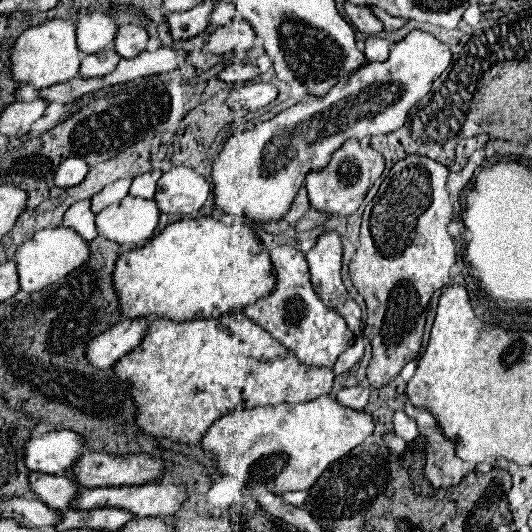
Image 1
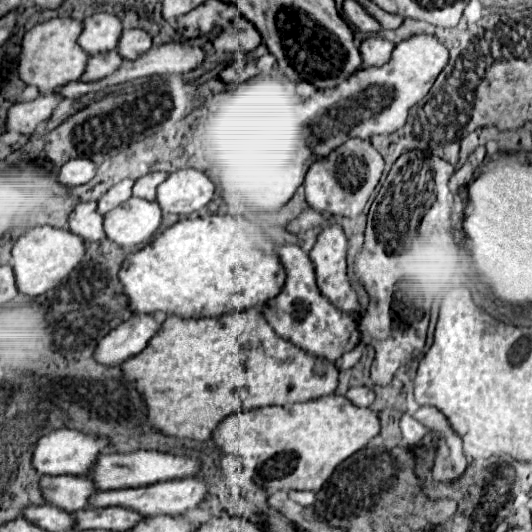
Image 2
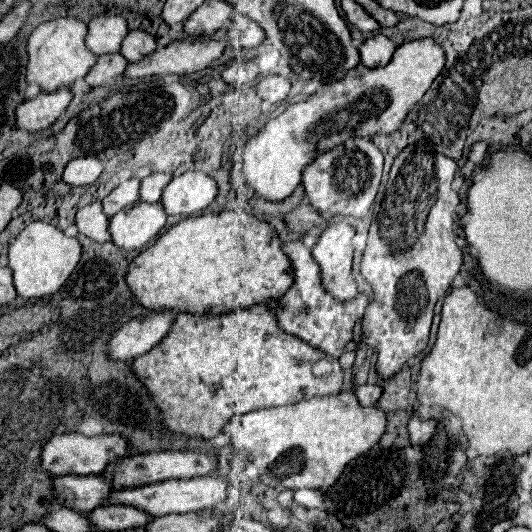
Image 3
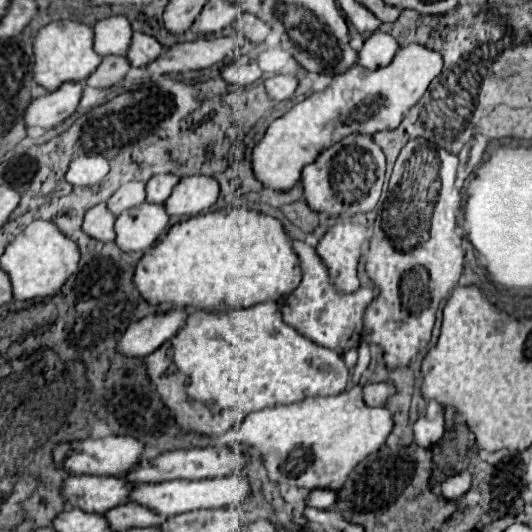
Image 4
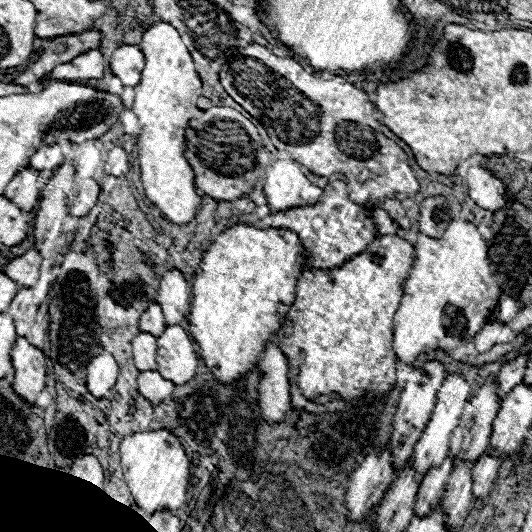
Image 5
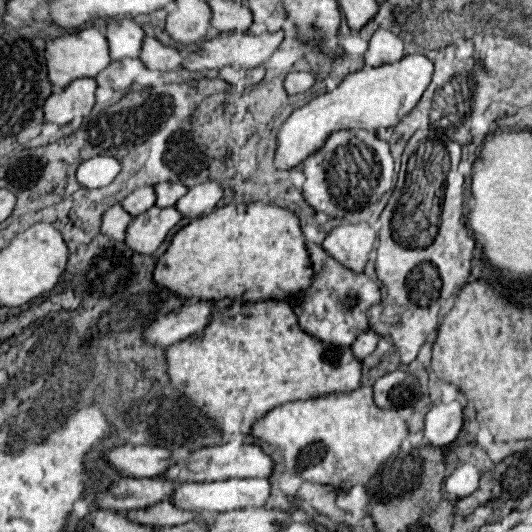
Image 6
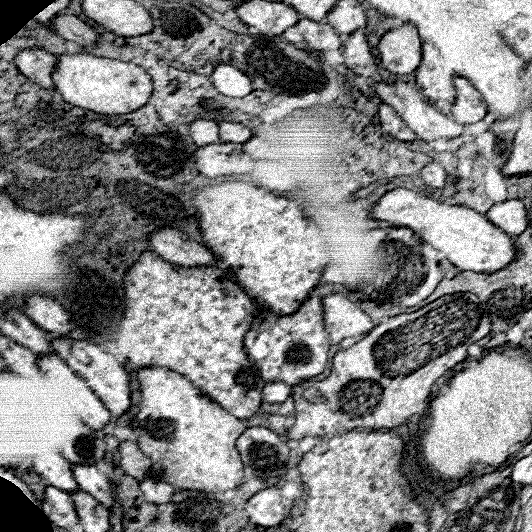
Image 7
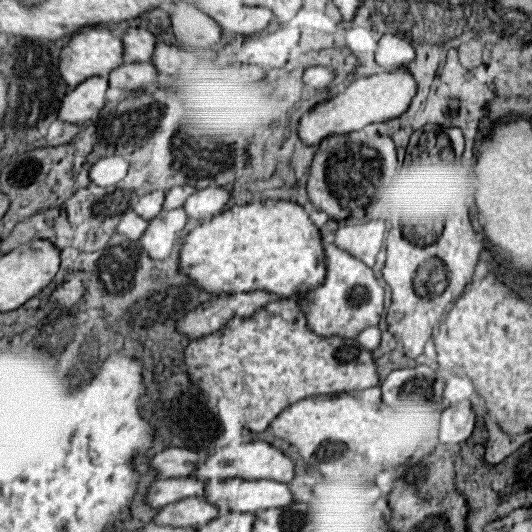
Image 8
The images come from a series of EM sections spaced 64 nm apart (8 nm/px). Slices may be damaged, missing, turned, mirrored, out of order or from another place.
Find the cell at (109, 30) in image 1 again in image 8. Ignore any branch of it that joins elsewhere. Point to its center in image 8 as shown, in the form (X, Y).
(139, 45)

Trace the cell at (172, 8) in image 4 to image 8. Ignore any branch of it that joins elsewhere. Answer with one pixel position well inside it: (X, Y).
(190, 25)

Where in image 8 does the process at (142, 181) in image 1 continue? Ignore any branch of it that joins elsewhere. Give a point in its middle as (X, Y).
(175, 198)

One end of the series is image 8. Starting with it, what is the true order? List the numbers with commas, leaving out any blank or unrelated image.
8, 7, 6, 5, 4, 3, 2, 1

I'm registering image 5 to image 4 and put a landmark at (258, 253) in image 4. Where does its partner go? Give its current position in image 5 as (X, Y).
(251, 267)

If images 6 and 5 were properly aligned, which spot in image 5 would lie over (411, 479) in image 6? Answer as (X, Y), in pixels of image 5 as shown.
(522, 236)

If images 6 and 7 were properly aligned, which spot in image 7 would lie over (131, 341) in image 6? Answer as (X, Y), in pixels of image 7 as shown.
(121, 213)

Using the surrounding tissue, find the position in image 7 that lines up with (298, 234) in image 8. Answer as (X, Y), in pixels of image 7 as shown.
(311, 269)

